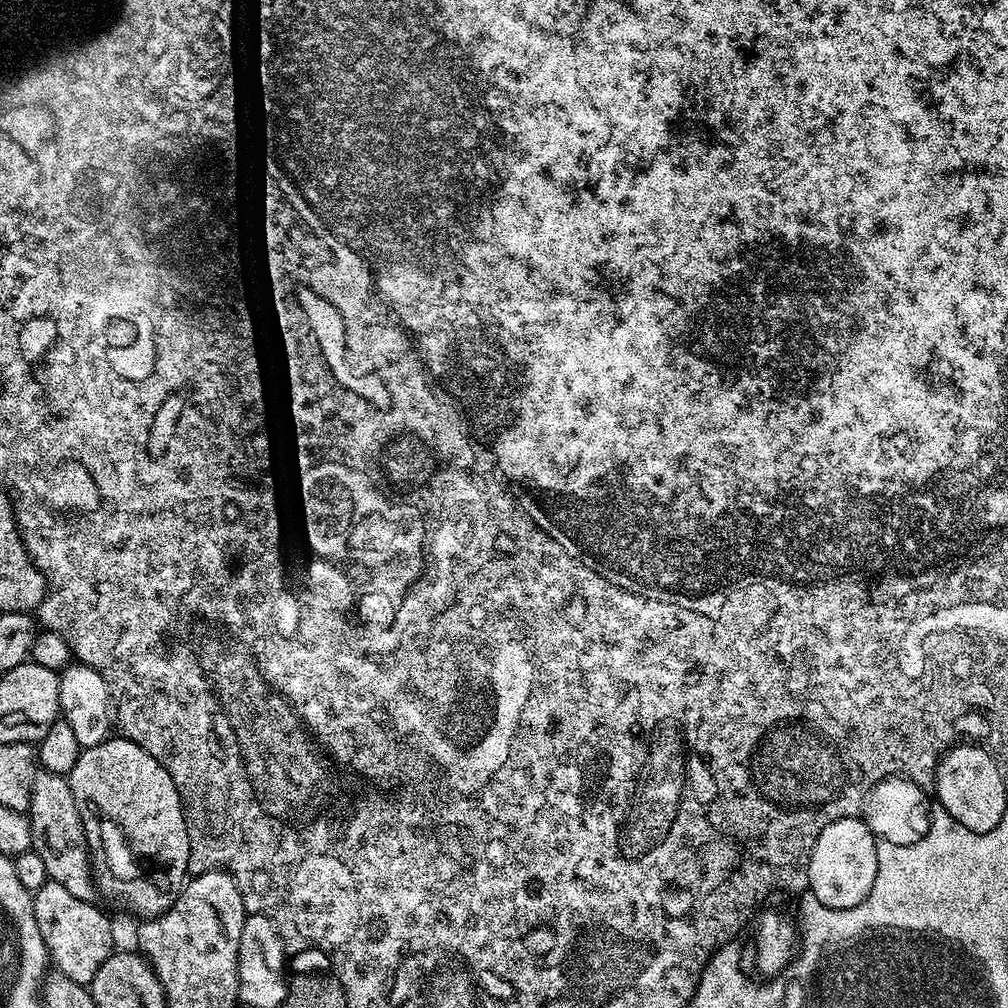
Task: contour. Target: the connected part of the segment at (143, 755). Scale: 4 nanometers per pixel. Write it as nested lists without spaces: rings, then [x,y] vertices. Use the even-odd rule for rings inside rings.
[[[109,738],[93,748],[85,748],[80,753],[78,762],[66,774],[70,794],[74,794],[74,806],[78,806],[78,814],[82,818],[84,833],[88,839],[88,850],[90,859],[94,865],[95,875],[98,877],[98,888],[101,893],[104,892],[112,900],[117,900],[124,908],[129,908],[134,915],[139,918],[151,918],[154,916],[163,916],[169,908],[174,906],[174,902],[179,898],[180,893],[184,891],[184,885],[189,879],[188,863],[190,862],[190,838],[186,830],[186,818],[184,817],[184,804],[180,800],[178,790],[170,778],[170,774],[145,748],[138,746],[133,740],[123,738]]]

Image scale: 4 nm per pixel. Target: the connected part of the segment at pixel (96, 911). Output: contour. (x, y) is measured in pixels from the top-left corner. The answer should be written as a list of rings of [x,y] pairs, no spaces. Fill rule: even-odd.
[[[48,879],[34,893],[34,918],[38,922],[38,934],[42,934],[42,942],[48,948],[48,955],[55,971],[66,974],[74,982],[91,985],[94,974],[98,974],[98,966],[106,962],[106,958],[114,951],[112,945],[112,924],[108,916],[90,900],[74,898],[58,882]]]

